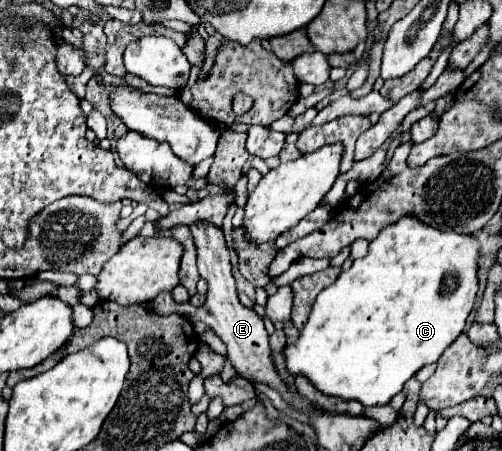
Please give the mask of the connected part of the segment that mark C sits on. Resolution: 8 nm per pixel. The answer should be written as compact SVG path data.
M402 215L396 223L386 225L374 241L370 241L370 251L364 259L358 259L352 263L348 271L342 271L338 279L320 291L316 303L312 305L312 313L308 317L308 323L304 325L296 345L286 347L286 365L292 375L306 375L320 391L326 395L338 395L342 399L358 399L362 405L386 405L394 395L398 395L404 387L404 383L424 365L436 363L444 349L462 333L466 319L470 311L474 309L476 303L476 293L478 293L478 261L480 261L480 241L474 235L468 233L456 233L452 229L438 229L428 223L422 223L414 215Z

